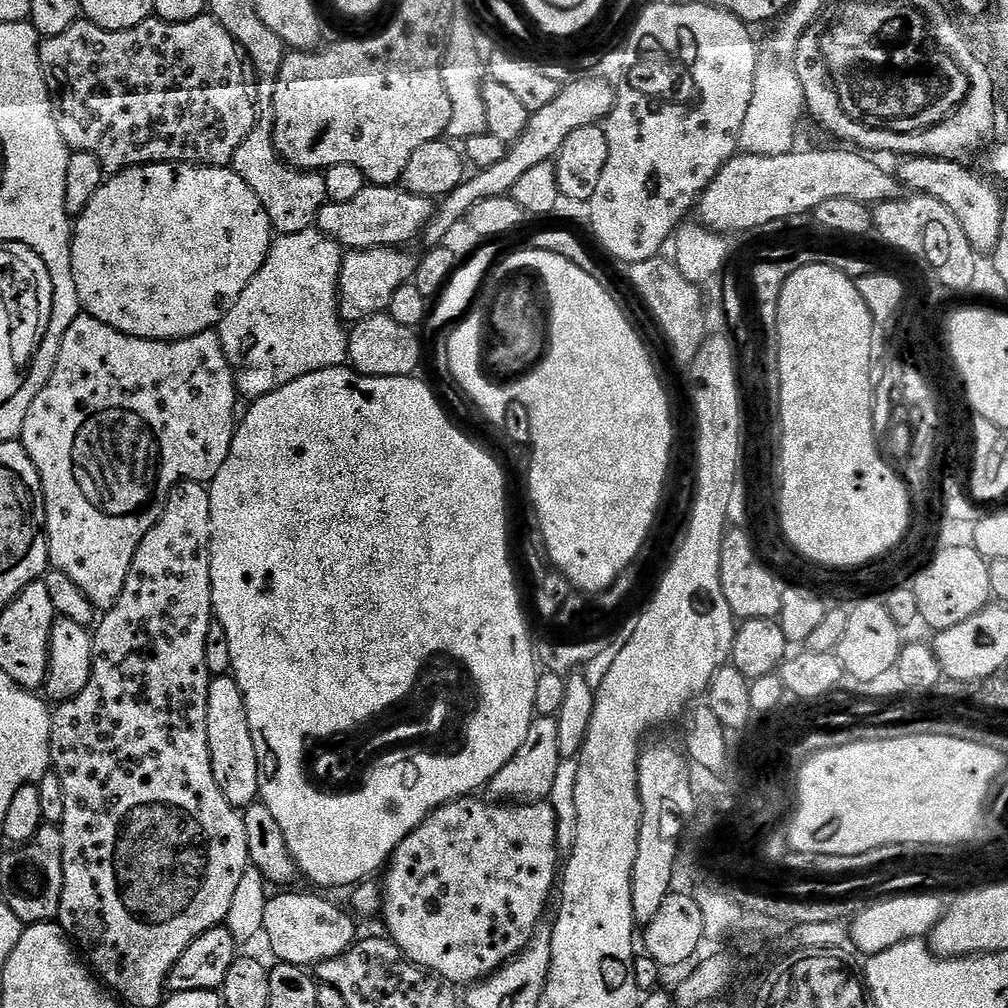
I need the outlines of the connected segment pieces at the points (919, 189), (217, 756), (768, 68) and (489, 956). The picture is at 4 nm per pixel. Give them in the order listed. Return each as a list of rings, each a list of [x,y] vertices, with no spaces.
[[[905,156],[897,164],[900,165],[894,168],[894,175],[909,193],[938,198],[938,202],[950,206],[950,210],[954,210],[954,218],[962,222],[962,230],[966,230],[966,238],[970,238],[970,246],[974,246],[977,254],[995,252],[1006,208],[1000,205],[1000,196],[987,179],[979,180],[968,166],[958,160]]]
[[[231,674],[212,676],[208,682],[208,713],[206,734],[210,742],[210,762],[214,770],[214,782],[222,790],[222,798],[238,810],[257,803],[260,795],[260,763],[258,750],[254,750],[254,738],[250,734],[250,718],[246,714],[246,702],[238,682]]]
[[[767,59],[756,65],[754,98],[750,98],[750,110],[746,110],[746,122],[742,122],[740,148],[750,156],[781,156],[783,152],[793,151],[796,127],[800,115],[803,117],[806,112],[798,74],[787,63]]]
[[[465,798],[452,800],[434,810],[417,828],[394,850],[391,860],[386,865],[382,883],[382,917],[388,927],[387,935],[402,950],[407,960],[415,962],[427,972],[435,972],[453,986],[471,986],[504,967],[509,960],[515,960],[528,947],[532,937],[541,927],[540,919],[548,908],[548,899],[553,899],[558,888],[558,873],[562,868],[562,849],[558,842],[558,822],[556,811],[548,802],[512,802],[505,806],[491,799]]]

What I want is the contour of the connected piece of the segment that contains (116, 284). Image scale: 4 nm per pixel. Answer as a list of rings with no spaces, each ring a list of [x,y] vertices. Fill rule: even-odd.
[[[143,164],[141,168],[127,168],[125,172],[109,175],[105,179],[104,185],[98,190],[98,194],[94,194],[94,198],[90,198],[90,206],[86,206],[86,210],[82,215],[75,217],[74,220],[72,230],[72,269],[74,270],[74,282],[78,286],[81,309],[87,315],[98,318],[98,322],[102,322],[106,326],[134,338],[142,338],[143,340],[185,340],[188,336],[197,336],[199,332],[215,329],[219,325],[221,318],[230,310],[230,306],[234,306],[234,302],[238,302],[242,290],[246,290],[246,286],[250,286],[250,278],[254,278],[254,274],[258,274],[258,270],[262,270],[262,262],[266,262],[268,251],[272,249],[273,239],[274,229],[266,210],[262,206],[262,202],[258,202],[258,194],[254,194],[254,190],[250,190],[250,186],[246,186],[246,182],[242,182],[242,178],[238,178],[238,174],[233,172],[231,167],[205,168],[194,164]]]

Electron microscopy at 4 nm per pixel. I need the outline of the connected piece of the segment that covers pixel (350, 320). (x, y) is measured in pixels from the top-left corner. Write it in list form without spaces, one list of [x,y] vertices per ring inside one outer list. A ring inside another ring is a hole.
[[[371,248],[348,250],[340,267],[340,318],[351,326],[371,316],[387,313],[390,298],[398,286],[409,283],[415,277],[417,261],[408,250],[400,248]]]

